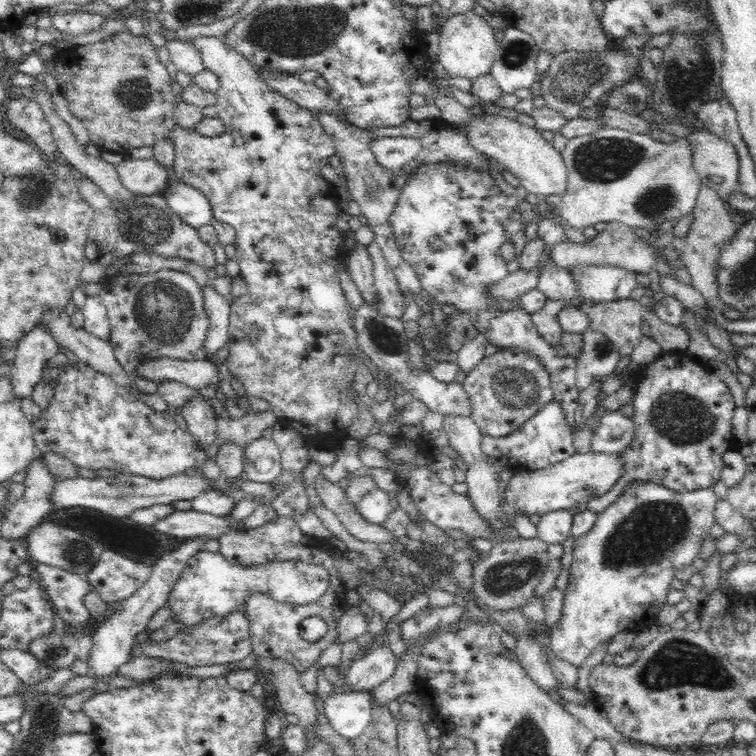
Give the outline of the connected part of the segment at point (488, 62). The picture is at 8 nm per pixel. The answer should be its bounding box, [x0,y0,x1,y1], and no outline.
[437,12,497,80]

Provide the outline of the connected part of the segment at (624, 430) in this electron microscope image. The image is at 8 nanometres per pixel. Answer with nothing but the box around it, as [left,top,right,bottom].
[591,410,635,454]

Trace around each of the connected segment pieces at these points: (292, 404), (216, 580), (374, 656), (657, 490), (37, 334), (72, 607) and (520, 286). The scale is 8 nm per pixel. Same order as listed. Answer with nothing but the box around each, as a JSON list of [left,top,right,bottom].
[[169,37,364,451],[166,549,330,635],[344,644,397,691],[547,479,717,667],[10,323,59,402],[31,561,93,629],[490,265,540,302]]

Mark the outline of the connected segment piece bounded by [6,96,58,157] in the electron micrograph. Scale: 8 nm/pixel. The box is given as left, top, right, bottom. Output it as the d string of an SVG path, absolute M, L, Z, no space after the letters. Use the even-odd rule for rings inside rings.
M15 96L8 102L7 107L6 118L15 124L16 128L20 128L46 157L57 155L51 124L39 103Z

